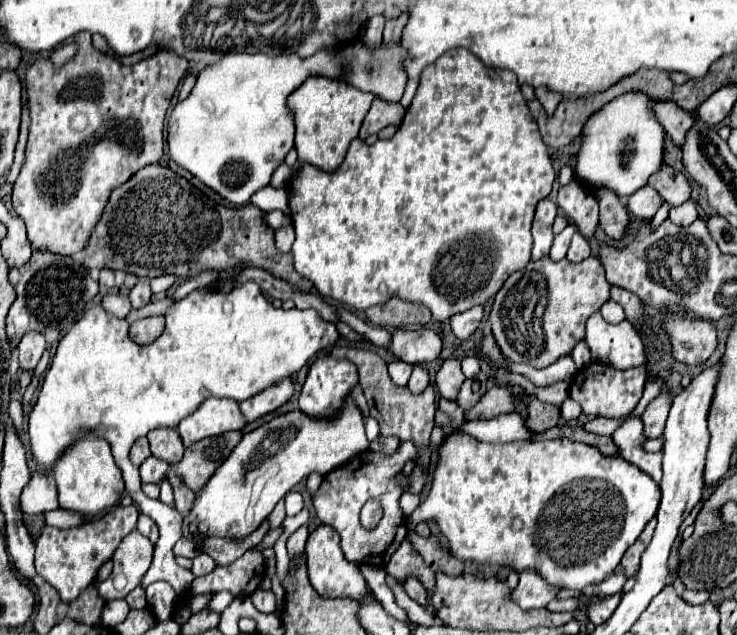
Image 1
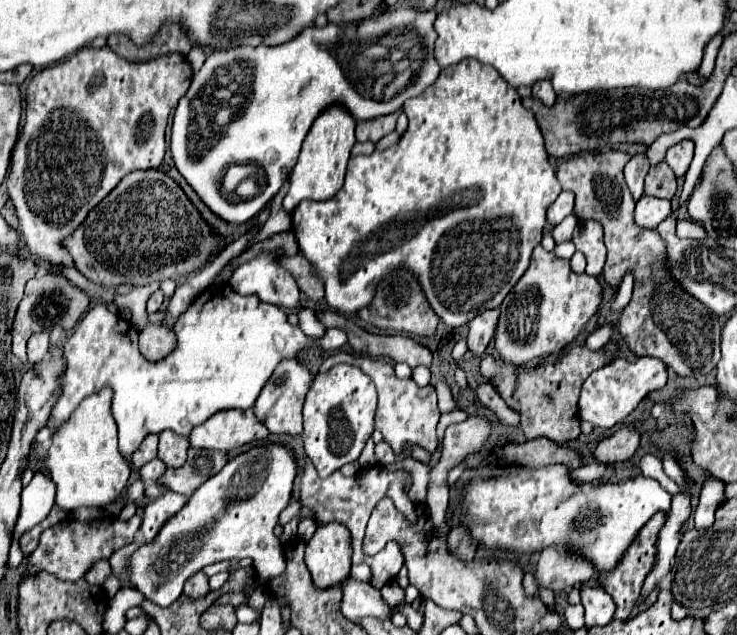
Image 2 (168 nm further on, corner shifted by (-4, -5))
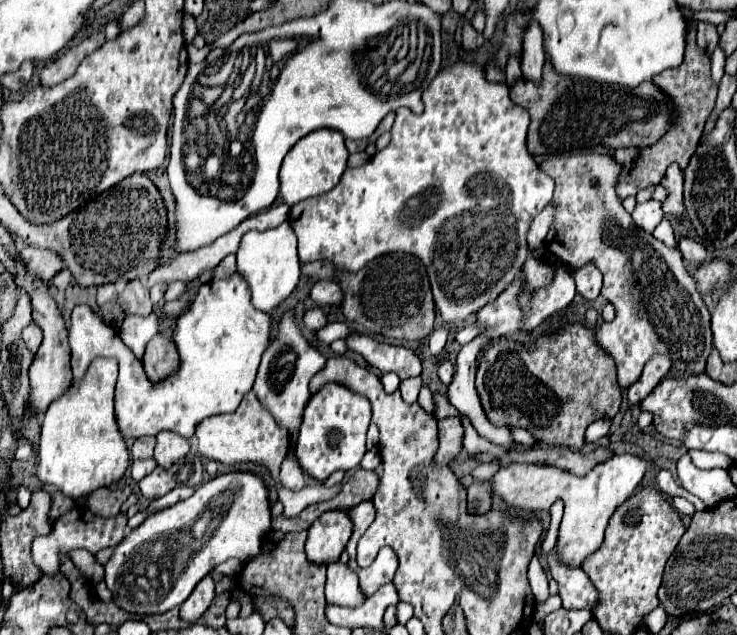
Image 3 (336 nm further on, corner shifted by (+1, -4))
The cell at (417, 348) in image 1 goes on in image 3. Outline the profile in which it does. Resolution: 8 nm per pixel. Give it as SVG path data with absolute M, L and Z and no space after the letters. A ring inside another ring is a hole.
M359 332L349 334L349 338L345 342L347 342L349 350L355 350L357 354L361 354L381 374L397 372L399 378L409 378L409 376L421 374L421 358L411 348L383 344L365 334L359 334Z

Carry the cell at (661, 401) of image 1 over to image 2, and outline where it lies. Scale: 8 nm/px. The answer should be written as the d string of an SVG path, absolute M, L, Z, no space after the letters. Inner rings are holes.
M624 427L616 431L612 437L602 439L594 449L594 457L598 463L622 463L628 461L640 443L640 431L636 427Z

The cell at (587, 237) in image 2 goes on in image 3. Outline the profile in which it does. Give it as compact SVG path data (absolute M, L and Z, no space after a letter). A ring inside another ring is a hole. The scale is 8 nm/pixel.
M587 262L575 272L575 284L577 284L577 292L583 298L595 300L601 292L601 272L593 262Z

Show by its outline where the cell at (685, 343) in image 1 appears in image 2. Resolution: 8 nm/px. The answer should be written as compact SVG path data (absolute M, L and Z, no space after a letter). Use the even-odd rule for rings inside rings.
M592 151L592 153L580 153L574 157L568 157L564 163L558 165L556 175L564 191L572 191L576 197L572 215L582 219L598 221L604 229L604 243L607 249L607 258L603 269L604 279L610 287L620 287L622 277L630 271L634 275L634 293L628 307L622 311L616 329L620 337L626 341L628 349L636 357L656 357L666 363L666 367L672 367L678 375L708 375L716 369L716 363L720 361L720 323L718 317L706 309L702 303L698 303L692 295L682 291L678 283L674 283L674 277L670 275L668 263L666 263L666 245L656 229L644 229L634 223L634 199L626 187L624 181L624 163L630 161L630 155L626 151Z

